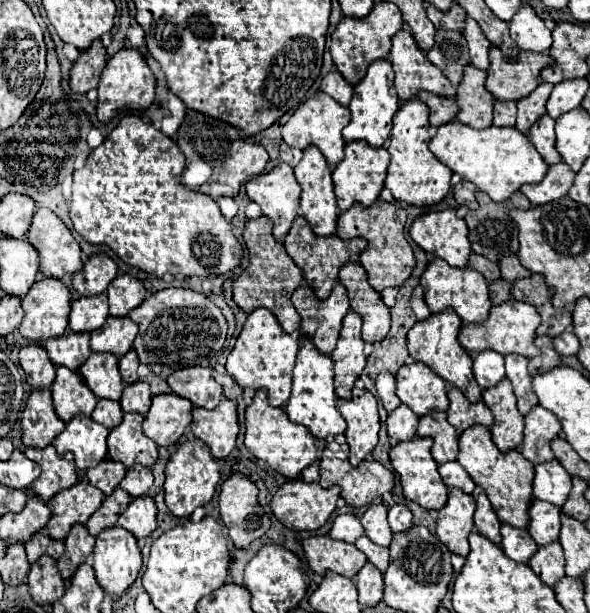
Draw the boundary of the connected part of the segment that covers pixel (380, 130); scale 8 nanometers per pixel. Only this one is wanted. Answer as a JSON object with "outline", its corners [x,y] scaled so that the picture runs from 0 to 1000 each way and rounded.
{"outline":[[[642,96],[622,113],[622,122],[598,142],[598,162],[592,171],[595,201],[581,210],[581,227],[588,233],[622,230],[629,240],[649,240],[649,233],[663,220],[666,188],[673,184],[673,178],[676,178],[676,158],[673,158],[669,142],[666,142],[663,103],[653,96]]]}

